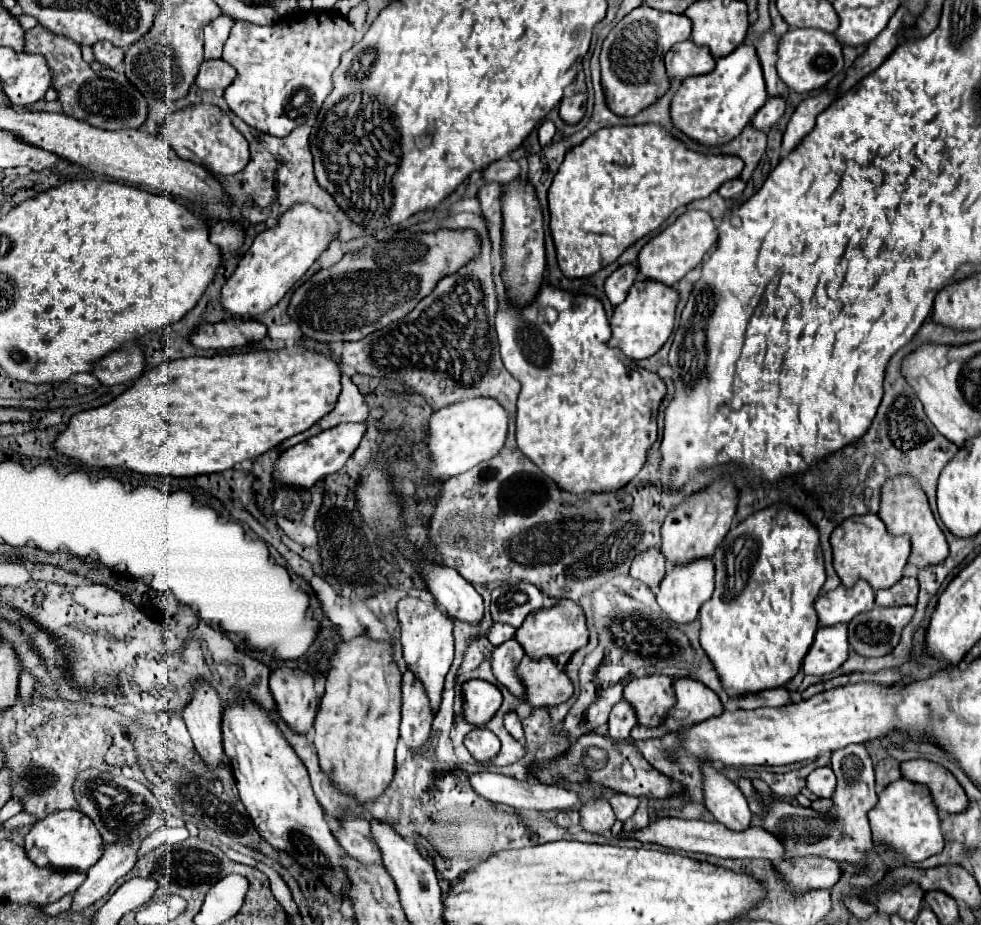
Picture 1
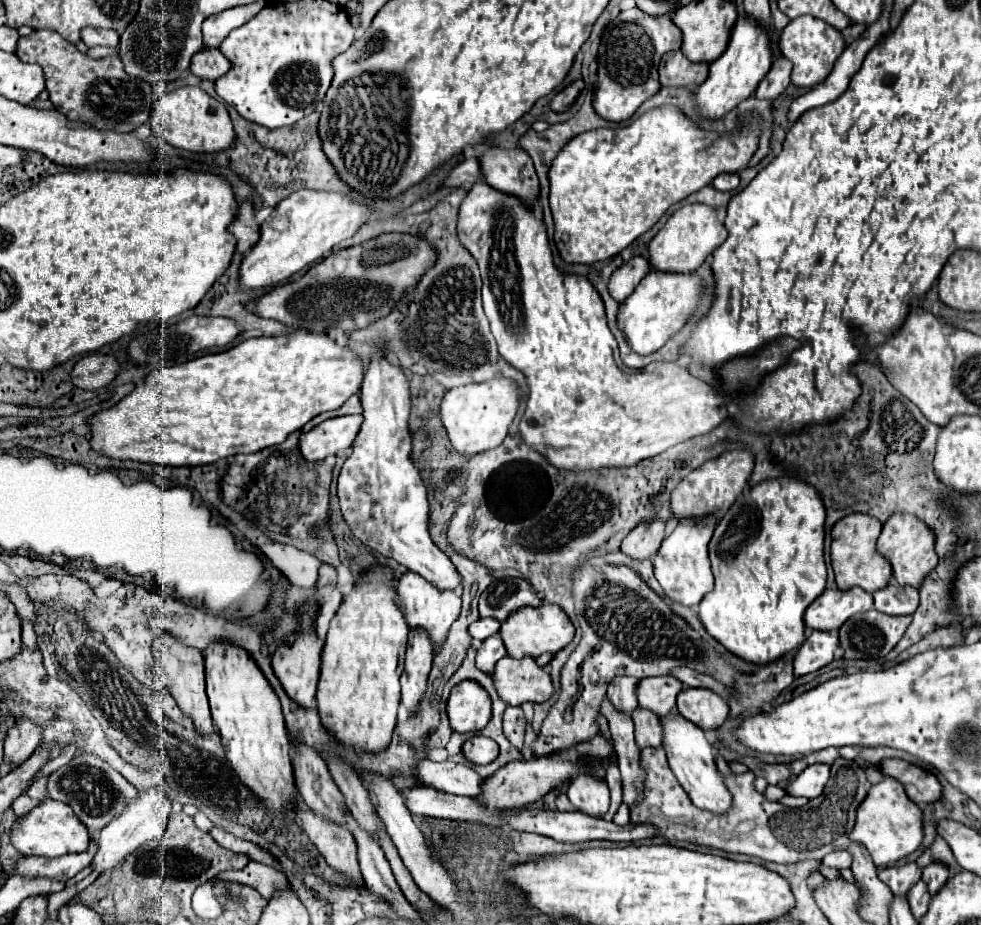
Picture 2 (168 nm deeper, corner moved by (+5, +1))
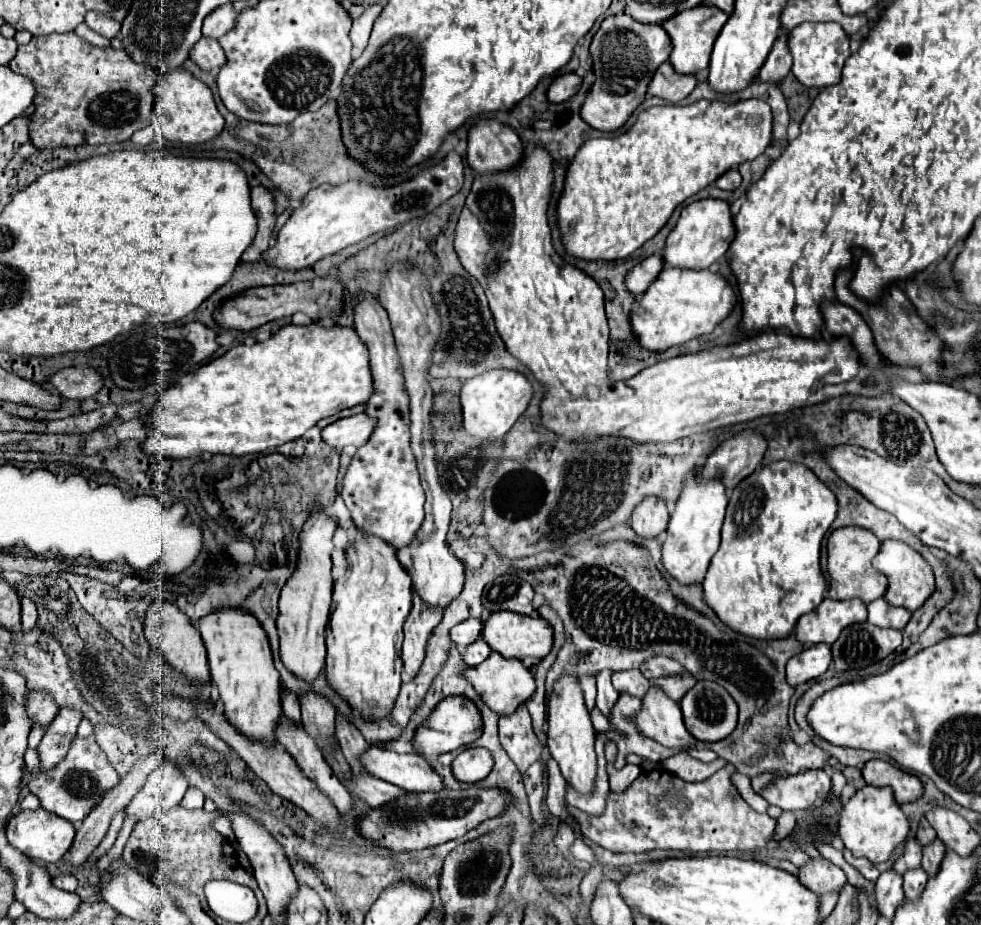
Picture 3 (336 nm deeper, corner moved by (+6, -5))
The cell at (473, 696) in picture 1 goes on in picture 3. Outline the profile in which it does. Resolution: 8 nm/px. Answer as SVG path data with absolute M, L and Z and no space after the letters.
M447 697L445 701L441 701L431 715L415 729L415 737L413 737L413 749L417 755L421 755L423 759L431 759L431 757L439 757L447 751L459 749L459 747L467 747L471 745L475 739L481 737L481 715L477 711L477 707L465 699L465 697Z

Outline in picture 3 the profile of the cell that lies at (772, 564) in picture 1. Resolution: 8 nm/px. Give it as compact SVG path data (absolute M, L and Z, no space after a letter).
M775 461L757 467L745 477L731 493L727 515L721 531L721 547L713 555L707 575L703 579L705 603L719 615L723 623L735 631L755 639L783 639L787 637L797 619L817 609L823 601L827 583L819 567L821 539L837 517L837 499L833 491L817 479L801 463Z

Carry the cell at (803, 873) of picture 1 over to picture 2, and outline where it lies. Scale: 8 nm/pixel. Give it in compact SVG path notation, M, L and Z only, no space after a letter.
M832 851L822 859L822 865L834 867L834 869L850 869L850 863L852 863L852 859L850 859L850 853L846 853L846 851L838 851L838 853Z

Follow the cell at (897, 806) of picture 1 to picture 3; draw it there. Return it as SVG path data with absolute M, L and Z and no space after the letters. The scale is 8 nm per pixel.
M869 787L859 789L841 809L837 837L843 841L845 849L849 849L855 857L865 857L871 863L887 861L889 855L907 841L909 821L893 801L893 791L889 787Z

